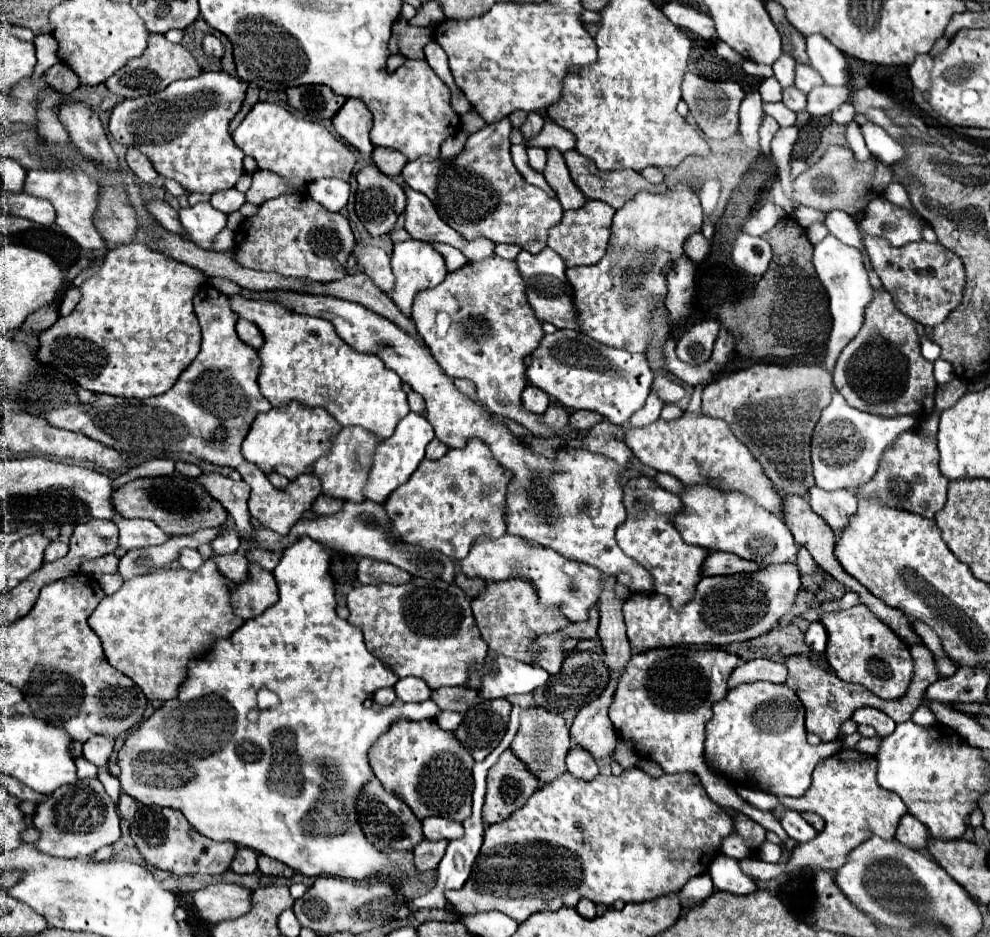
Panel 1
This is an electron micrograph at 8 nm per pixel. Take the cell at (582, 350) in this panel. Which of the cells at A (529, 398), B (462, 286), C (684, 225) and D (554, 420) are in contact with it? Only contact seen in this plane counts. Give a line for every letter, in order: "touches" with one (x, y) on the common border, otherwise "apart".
A: touches (543, 391)
B: touches (537, 344)
C: touches (609, 345)
D: touches (560, 404)

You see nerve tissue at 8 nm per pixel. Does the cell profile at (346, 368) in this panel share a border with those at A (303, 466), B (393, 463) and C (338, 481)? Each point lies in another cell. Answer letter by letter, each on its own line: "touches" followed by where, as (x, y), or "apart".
A: touches (312, 407)
B: touches (395, 426)
C: touches (364, 429)

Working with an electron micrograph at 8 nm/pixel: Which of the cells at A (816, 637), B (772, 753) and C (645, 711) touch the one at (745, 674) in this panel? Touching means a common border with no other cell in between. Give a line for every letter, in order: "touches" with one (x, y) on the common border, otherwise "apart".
A: apart
B: touches (758, 681)
C: touches (731, 674)

